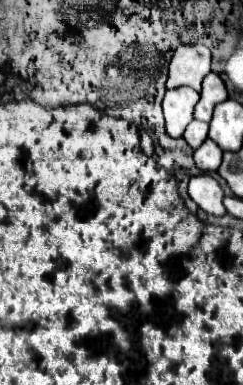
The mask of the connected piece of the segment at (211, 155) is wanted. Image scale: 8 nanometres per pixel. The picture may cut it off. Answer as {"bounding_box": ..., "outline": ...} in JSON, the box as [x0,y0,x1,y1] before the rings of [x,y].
{"bounding_box":[194,139,222,173],"outline":[[[206,139],[194,151],[194,163],[202,173],[216,173],[222,163],[222,149],[212,139]]]}

